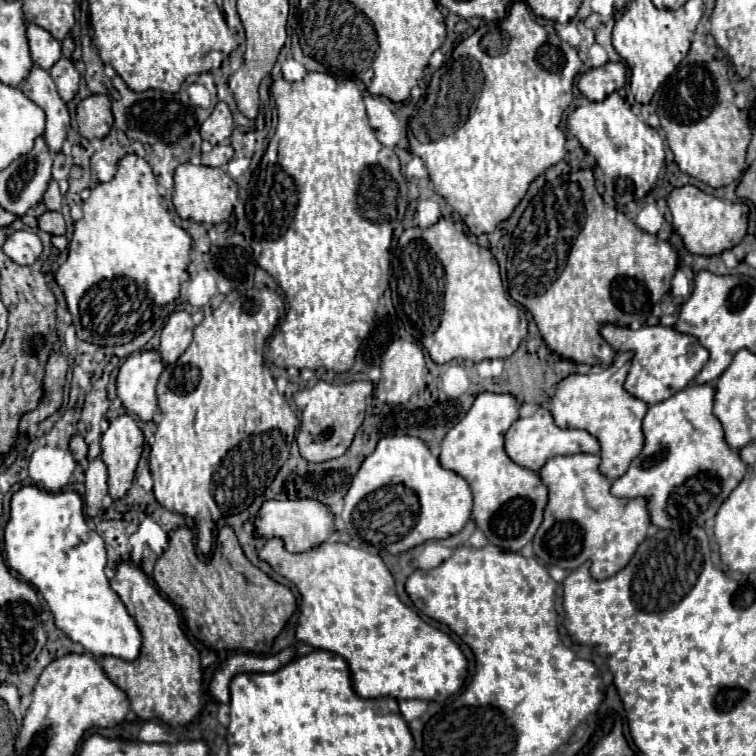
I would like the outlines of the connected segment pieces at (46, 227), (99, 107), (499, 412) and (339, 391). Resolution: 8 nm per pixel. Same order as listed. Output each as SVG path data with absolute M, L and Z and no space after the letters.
M46 211L42 217L38 217L38 227L50 235L64 235L66 233L66 223L64 223L64 217L62 213L52 213L52 211Z
M90 95L76 107L80 135L90 139L104 139L114 125L110 99L106 95Z
M480 393L466 413L442 441L440 463L464 477L474 495L472 519L492 545L520 551L538 531L548 503L548 489L540 475L516 465L504 451L504 431L520 417L520 405L510 393Z
M318 381L312 389L302 389L294 393L294 403L302 413L302 423L298 431L298 447L306 461L322 463L334 457L340 457L350 447L358 427L364 421L366 399L372 395L372 383L354 381L346 385L332 385Z

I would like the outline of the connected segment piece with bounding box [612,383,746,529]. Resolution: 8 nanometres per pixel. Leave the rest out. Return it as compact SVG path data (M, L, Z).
M690 383L666 401L648 407L644 417L646 445L628 473L612 483L616 497L648 497L652 523L660 529L702 527L746 473L746 463L728 447L722 423L712 413L714 393L710 383Z

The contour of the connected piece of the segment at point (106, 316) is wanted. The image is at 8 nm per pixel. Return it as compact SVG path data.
M138 155L124 157L118 163L114 179L98 183L92 189L92 195L84 201L82 211L84 217L76 221L74 237L68 245L68 259L55 274L55 281L66 295L78 339L102 347L126 345L140 333L148 331L162 307L178 297L180 279L190 263L192 239L170 219L164 199L158 193L156 177L150 165Z

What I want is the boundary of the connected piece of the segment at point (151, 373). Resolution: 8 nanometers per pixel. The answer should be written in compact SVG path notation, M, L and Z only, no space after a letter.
M158 351L132 353L120 367L116 385L118 397L128 413L138 415L142 421L152 421L158 411L156 383L164 371Z

